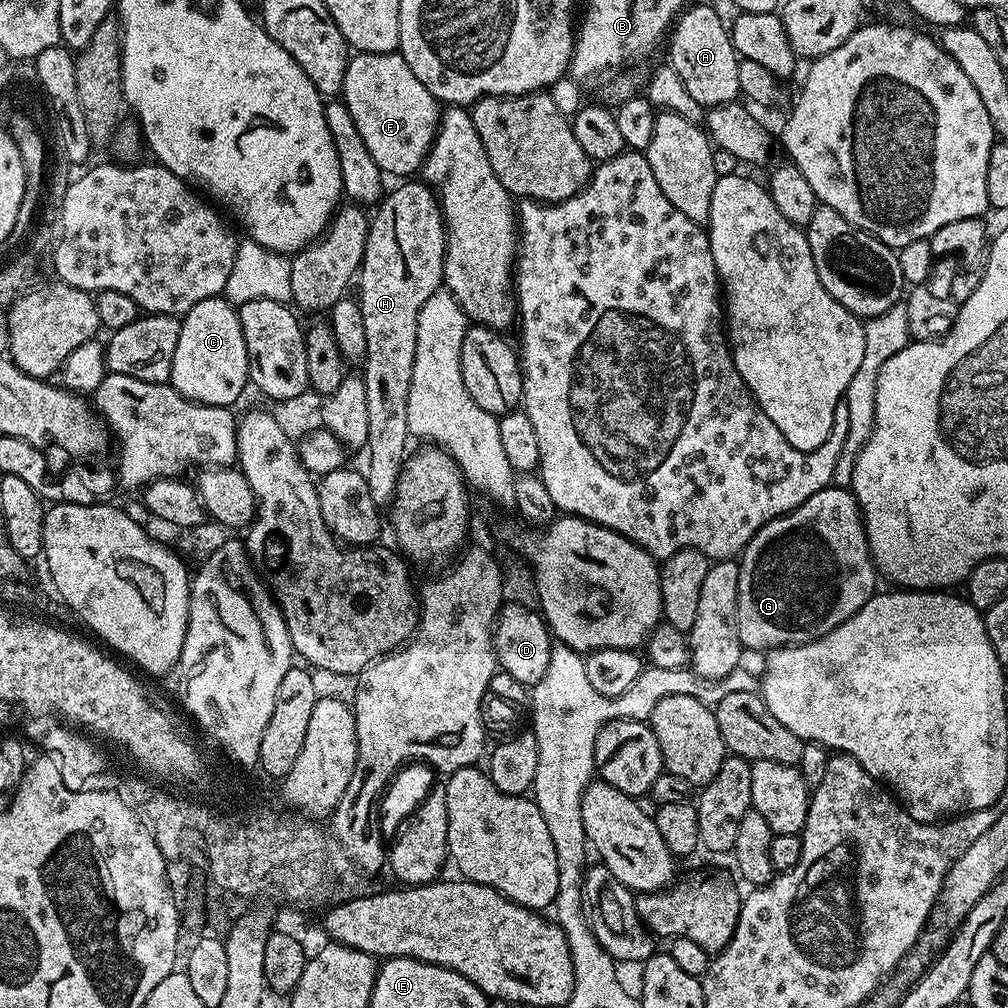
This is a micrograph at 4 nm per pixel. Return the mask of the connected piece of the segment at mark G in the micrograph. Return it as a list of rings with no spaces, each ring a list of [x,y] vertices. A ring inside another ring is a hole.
[[[829,486],[818,490],[818,494],[810,494],[802,506],[762,526],[762,530],[758,530],[744,547],[738,560],[736,625],[740,643],[745,649],[771,650],[788,648],[792,644],[809,644],[842,626],[842,622],[862,610],[877,591],[878,573],[872,562],[864,517],[860,514],[856,495],[847,487],[836,487]]]

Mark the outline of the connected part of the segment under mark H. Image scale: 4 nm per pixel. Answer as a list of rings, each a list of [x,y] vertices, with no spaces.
[[[416,182],[397,183],[400,185],[393,192],[391,189],[383,203],[375,209],[375,212],[377,211],[376,216],[374,212],[368,225],[366,250],[364,251],[364,257],[360,263],[360,271],[358,273],[358,284],[360,280],[360,324],[364,327],[364,372],[362,371],[362,379],[366,386],[366,410],[370,421],[370,434],[366,445],[366,453],[368,452],[366,475],[370,486],[370,494],[374,494],[374,502],[377,506],[391,505],[392,499],[396,497],[396,483],[400,477],[401,470],[404,468],[406,453],[409,451],[408,440],[410,441],[410,433],[408,430],[408,419],[406,418],[406,406],[410,406],[410,378],[414,374],[414,354],[416,353],[416,343],[418,342],[418,314],[422,310],[422,306],[426,306],[426,298],[430,298],[430,294],[441,291],[444,283],[444,254],[448,250],[444,213],[440,210],[440,201],[437,193],[427,183],[412,183]]]

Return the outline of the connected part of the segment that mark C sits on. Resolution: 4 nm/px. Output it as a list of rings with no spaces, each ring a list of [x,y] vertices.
[[[223,295],[211,296],[198,306],[194,306],[183,316],[178,334],[178,347],[174,350],[172,363],[172,379],[170,381],[174,390],[182,394],[195,404],[209,404],[223,408],[235,405],[235,400],[249,387],[248,355],[246,354],[246,338],[242,336],[242,322],[237,305],[224,299]]]

